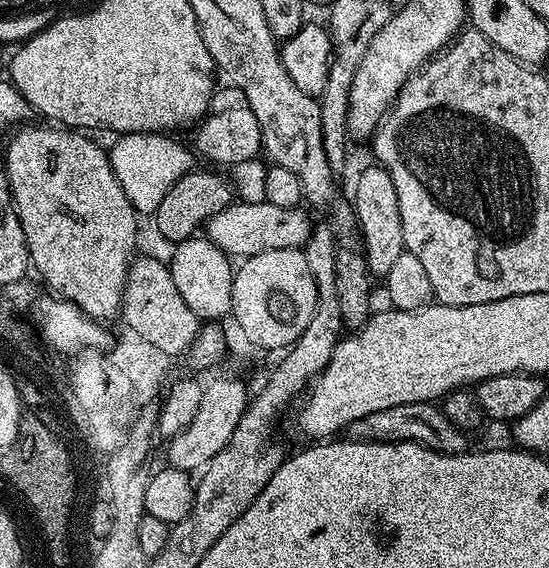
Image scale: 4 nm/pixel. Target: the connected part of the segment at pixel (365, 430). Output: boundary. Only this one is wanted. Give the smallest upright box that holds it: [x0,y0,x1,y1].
[347,402,466,454]

